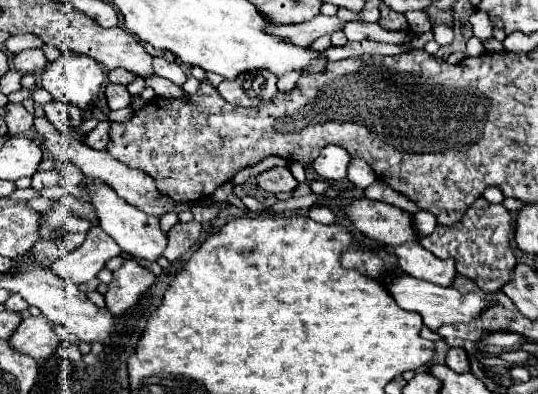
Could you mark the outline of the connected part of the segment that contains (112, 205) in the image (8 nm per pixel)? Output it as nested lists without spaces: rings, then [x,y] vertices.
[[[92,179],[90,185],[92,185],[92,193],[94,193],[92,205],[94,205],[94,209],[100,217],[100,227],[106,233],[110,233],[110,237],[114,237],[114,241],[118,241],[122,251],[126,251],[126,253],[130,253],[138,259],[156,263],[164,255],[164,249],[166,249],[166,243],[168,243],[168,235],[160,227],[160,217],[150,217],[150,215],[142,213],[140,209],[136,209],[134,205],[126,203],[104,181]]]

